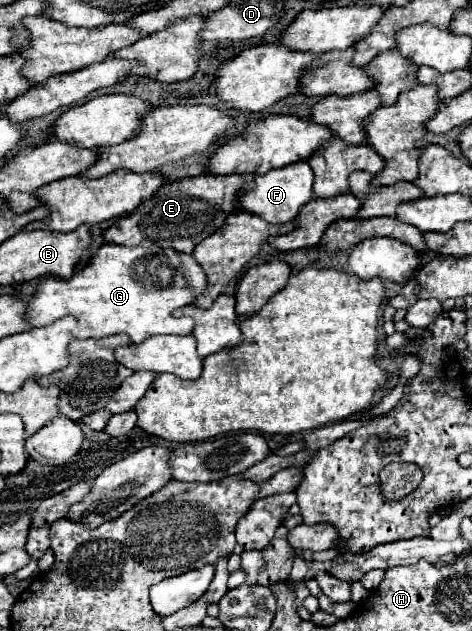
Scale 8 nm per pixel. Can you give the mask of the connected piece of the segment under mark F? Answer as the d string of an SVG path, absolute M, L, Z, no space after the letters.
M308 162L288 164L286 168L276 168L274 172L256 176L254 182L242 190L242 196L238 198L238 202L242 210L258 214L270 224L286 224L296 220L302 206L306 206L314 198L312 186L314 186L314 172Z

